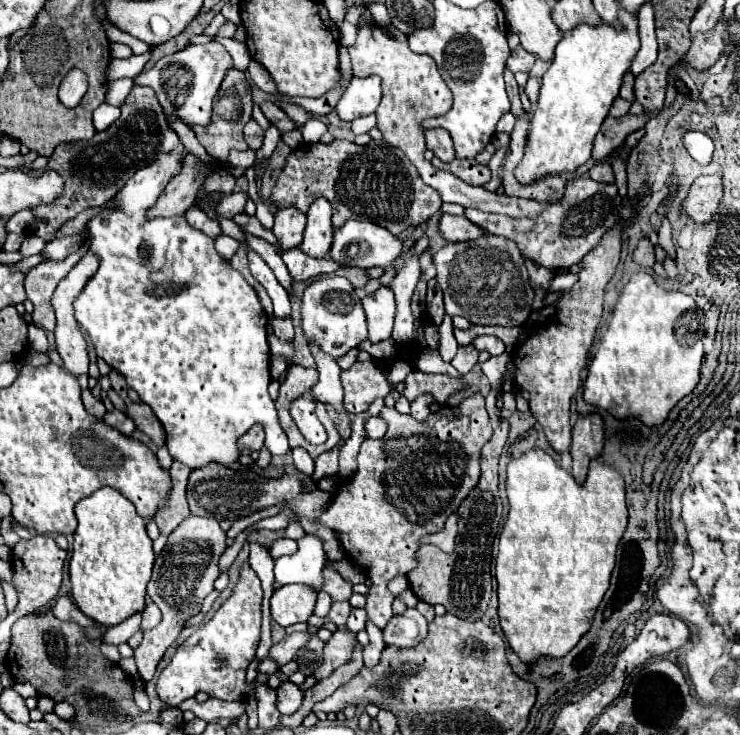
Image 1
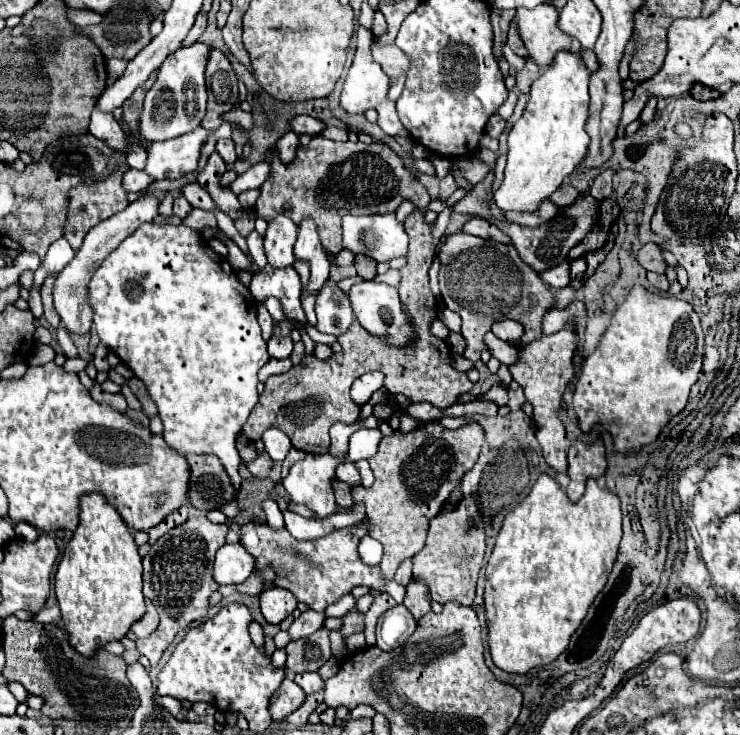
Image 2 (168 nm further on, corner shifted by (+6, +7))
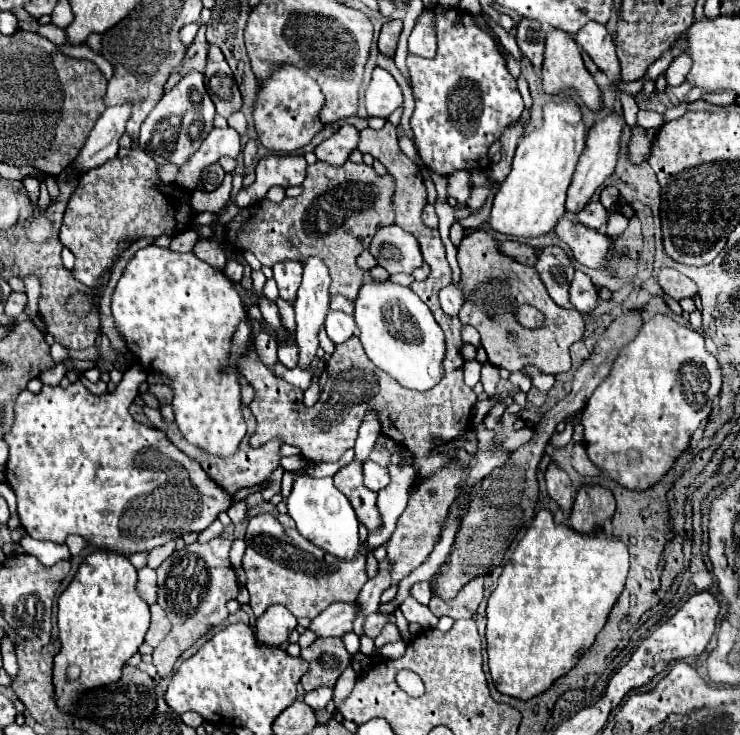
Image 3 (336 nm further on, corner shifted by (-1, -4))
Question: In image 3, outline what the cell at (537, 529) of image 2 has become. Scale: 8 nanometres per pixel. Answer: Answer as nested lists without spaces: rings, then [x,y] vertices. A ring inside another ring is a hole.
[[[540,509],[516,545],[512,559],[504,565],[486,607],[488,667],[496,689],[518,699],[530,699],[566,675],[604,627],[612,605],[624,589],[628,563],[626,543],[614,535],[606,535],[602,527],[594,533],[578,533],[568,525],[556,525],[554,515],[548,509]]]

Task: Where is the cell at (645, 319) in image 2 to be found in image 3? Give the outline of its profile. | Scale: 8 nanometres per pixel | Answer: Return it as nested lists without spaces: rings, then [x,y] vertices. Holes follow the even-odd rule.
[[[656,313],[652,319],[644,321],[636,339],[620,349],[610,375],[594,389],[592,397],[586,401],[582,425],[586,441],[584,445],[590,461],[596,467],[608,471],[614,481],[622,483],[628,489],[648,489],[688,447],[688,441],[698,429],[700,421],[710,415],[712,399],[718,395],[720,385],[720,365],[716,357],[704,347],[704,337],[698,331],[676,323],[668,315]]]

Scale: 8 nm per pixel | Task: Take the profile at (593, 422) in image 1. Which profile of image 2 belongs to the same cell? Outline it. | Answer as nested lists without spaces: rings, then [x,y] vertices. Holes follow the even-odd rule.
[[[573,442],[569,448],[569,478],[571,484],[567,488],[567,496],[577,502],[585,492],[585,482],[589,478],[597,480],[605,474],[607,462],[605,462],[605,450],[603,444],[581,444]]]

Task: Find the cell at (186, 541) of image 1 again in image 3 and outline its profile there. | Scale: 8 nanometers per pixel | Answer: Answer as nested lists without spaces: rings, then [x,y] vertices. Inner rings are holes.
[[[218,537],[208,543],[190,543],[182,549],[176,549],[162,565],[156,569],[158,573],[158,605],[166,611],[172,629],[166,639],[154,649],[152,663],[158,669],[160,677],[168,677],[174,669],[176,659],[212,625],[220,625],[228,617],[226,601],[236,599],[238,583],[234,575],[234,567],[230,563],[230,547],[232,541]]]

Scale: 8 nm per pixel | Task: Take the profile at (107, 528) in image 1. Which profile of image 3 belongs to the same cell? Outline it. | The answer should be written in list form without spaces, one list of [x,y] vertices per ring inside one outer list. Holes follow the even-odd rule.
[[[98,549],[82,559],[78,573],[60,595],[58,629],[62,647],[54,659],[54,687],[60,709],[72,711],[72,703],[76,703],[76,695],[80,695],[80,691],[120,679],[122,665],[144,643],[144,635],[150,627],[150,609],[140,597],[136,583],[138,569],[126,555],[110,549]],[[70,665],[80,667],[78,679],[68,679],[66,669]]]

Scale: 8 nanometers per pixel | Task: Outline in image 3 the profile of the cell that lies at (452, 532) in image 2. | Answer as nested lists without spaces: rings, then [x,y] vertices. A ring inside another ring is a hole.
[[[474,577],[472,581],[468,581],[454,599],[444,601],[442,597],[434,595],[428,603],[428,609],[436,615],[436,617],[452,617],[452,619],[466,619],[466,617],[474,617],[480,601],[484,595],[484,577]]]

